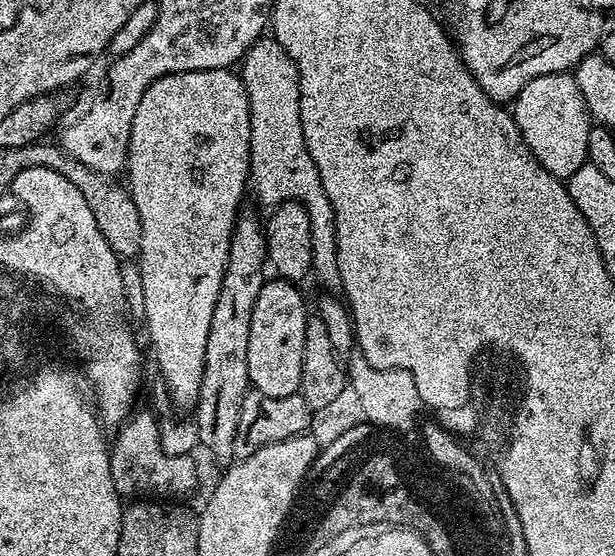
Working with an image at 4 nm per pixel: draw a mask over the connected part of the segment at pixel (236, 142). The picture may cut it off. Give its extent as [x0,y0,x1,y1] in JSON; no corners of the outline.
[127,68,251,411]

